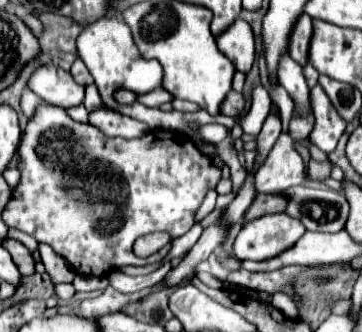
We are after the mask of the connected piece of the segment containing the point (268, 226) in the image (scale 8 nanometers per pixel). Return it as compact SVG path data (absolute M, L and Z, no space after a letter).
M267 214L247 222L233 242L233 252L239 260L265 260L291 248L305 232L305 226L281 214Z

